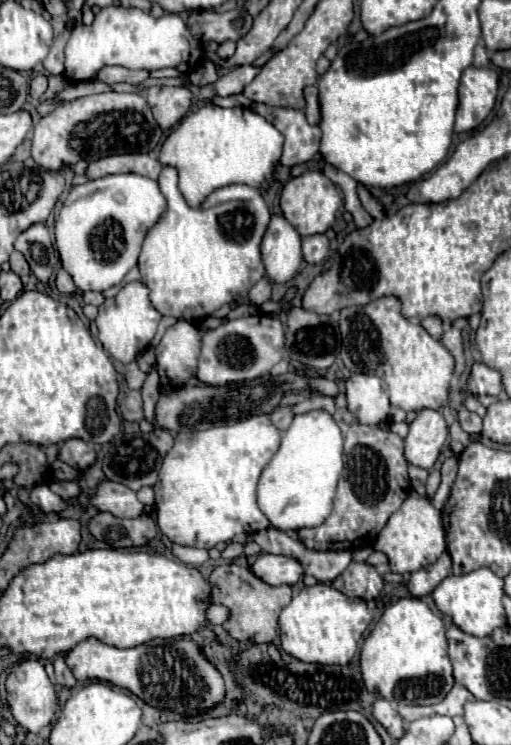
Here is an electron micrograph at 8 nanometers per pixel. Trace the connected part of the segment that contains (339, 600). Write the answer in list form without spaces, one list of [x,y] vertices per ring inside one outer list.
[[[330,584],[302,588],[298,596],[280,614],[282,650],[302,662],[314,664],[348,664],[356,654],[356,644],[372,622],[364,600],[350,600]]]

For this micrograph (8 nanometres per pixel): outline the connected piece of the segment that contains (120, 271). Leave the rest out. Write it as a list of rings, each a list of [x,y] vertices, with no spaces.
[[[134,172],[104,176],[72,188],[56,218],[56,248],[62,268],[70,272],[82,292],[104,292],[120,284],[126,272],[136,266],[142,240],[164,212],[166,200],[158,182]]]

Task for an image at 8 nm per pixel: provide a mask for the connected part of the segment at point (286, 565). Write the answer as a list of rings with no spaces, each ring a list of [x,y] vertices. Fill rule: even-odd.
[[[260,554],[250,566],[250,572],[254,572],[260,580],[266,580],[270,586],[296,584],[304,576],[304,568],[294,558],[274,554]]]

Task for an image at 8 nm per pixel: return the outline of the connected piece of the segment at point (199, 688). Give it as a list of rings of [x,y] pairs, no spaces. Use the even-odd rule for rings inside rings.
[[[186,636],[170,640],[154,638],[128,650],[120,650],[98,642],[96,638],[88,638],[68,652],[66,664],[72,668],[78,682],[104,680],[130,690],[134,696],[154,708],[172,710],[186,718],[214,708],[216,704],[224,702],[226,696],[226,686],[220,670],[202,654],[202,648]]]

